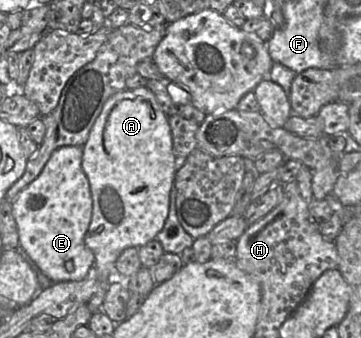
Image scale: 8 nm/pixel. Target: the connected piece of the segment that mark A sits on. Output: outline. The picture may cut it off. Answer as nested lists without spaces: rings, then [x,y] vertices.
[[[148,87],[125,89],[105,102],[83,145],[82,158],[93,202],[85,244],[95,255],[100,281],[100,288],[87,303],[92,313],[101,309],[111,284],[124,276],[115,265],[121,252],[155,240],[163,229],[176,173],[175,158],[168,116]]]

